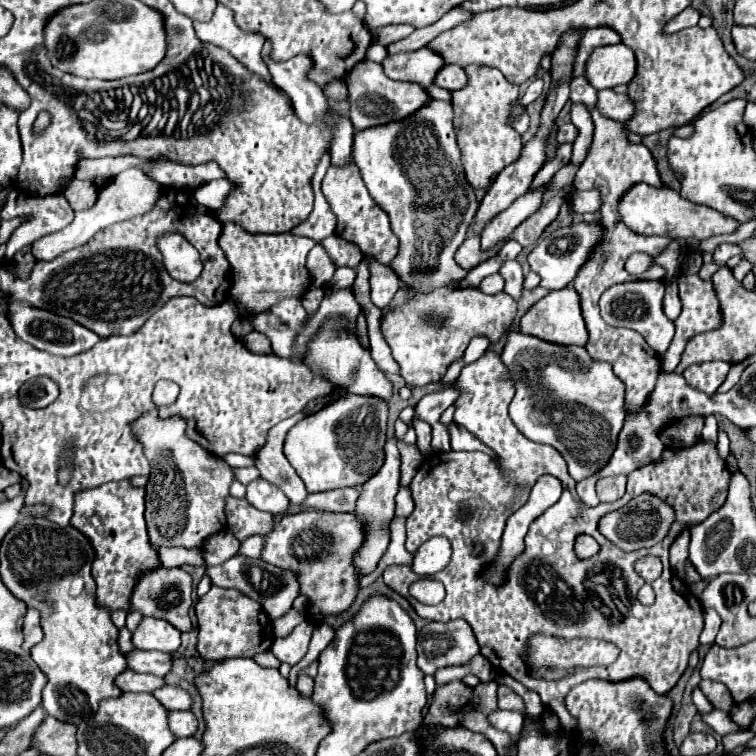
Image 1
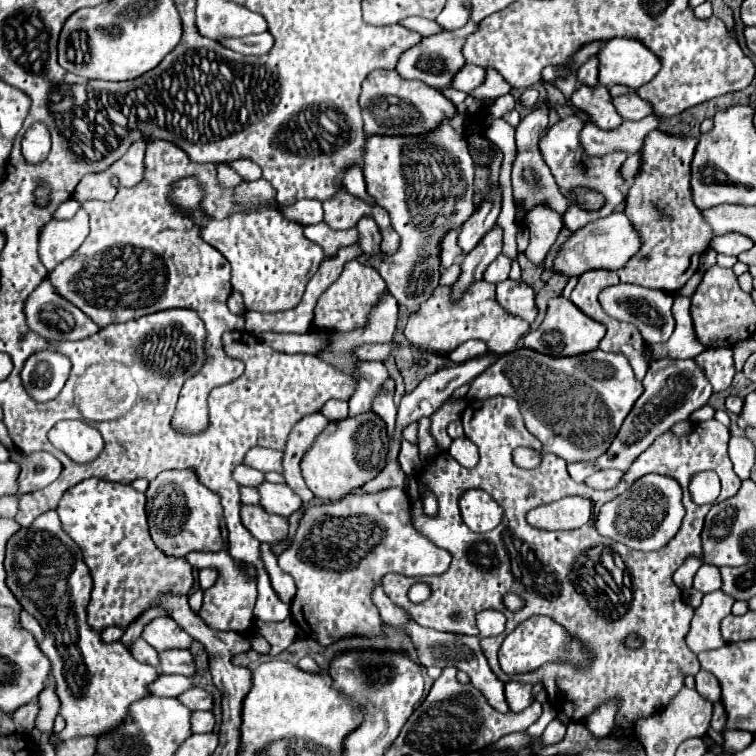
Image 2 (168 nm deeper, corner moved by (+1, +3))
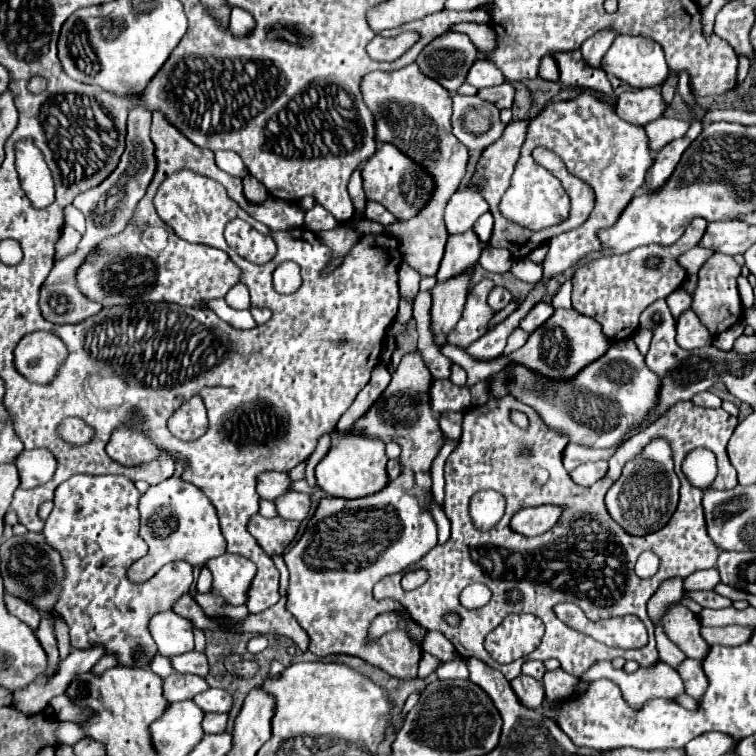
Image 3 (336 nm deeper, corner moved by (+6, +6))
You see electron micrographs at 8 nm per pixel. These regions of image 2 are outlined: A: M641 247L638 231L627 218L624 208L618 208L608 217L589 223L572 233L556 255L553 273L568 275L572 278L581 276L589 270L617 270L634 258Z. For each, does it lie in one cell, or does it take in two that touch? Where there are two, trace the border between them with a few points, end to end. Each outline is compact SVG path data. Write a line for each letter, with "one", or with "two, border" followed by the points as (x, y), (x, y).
A: one

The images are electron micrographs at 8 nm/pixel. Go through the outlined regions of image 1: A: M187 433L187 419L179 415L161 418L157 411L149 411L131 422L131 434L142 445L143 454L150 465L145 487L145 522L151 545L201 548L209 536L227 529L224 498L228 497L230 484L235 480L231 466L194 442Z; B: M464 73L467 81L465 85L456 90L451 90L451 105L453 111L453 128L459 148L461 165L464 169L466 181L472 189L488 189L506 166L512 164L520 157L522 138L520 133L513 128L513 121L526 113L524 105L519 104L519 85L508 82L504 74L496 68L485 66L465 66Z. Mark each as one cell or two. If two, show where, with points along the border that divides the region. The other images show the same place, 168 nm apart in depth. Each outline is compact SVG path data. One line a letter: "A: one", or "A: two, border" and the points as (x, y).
A: one
B: one

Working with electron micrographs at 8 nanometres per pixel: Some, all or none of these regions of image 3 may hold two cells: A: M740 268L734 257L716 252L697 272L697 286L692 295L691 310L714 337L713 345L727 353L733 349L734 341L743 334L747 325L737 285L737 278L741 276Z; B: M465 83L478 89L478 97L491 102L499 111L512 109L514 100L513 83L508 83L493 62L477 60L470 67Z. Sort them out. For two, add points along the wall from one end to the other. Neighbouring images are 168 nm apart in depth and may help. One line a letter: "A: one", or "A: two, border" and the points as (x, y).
A: two, border (743, 319), (728, 328), (714, 337)
B: two, border (505, 81), (497, 85), (480, 87), (478, 89)

